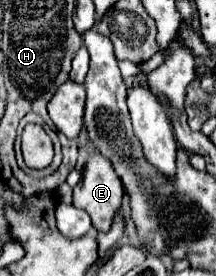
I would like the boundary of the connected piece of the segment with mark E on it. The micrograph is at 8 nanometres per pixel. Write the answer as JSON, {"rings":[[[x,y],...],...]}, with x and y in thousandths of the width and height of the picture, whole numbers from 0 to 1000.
{"rings":[[[454,551],[389,601],[361,674],[343,674],[343,746],[398,761],[454,841],[500,841],[565,746],[574,681],[528,609]]]}

